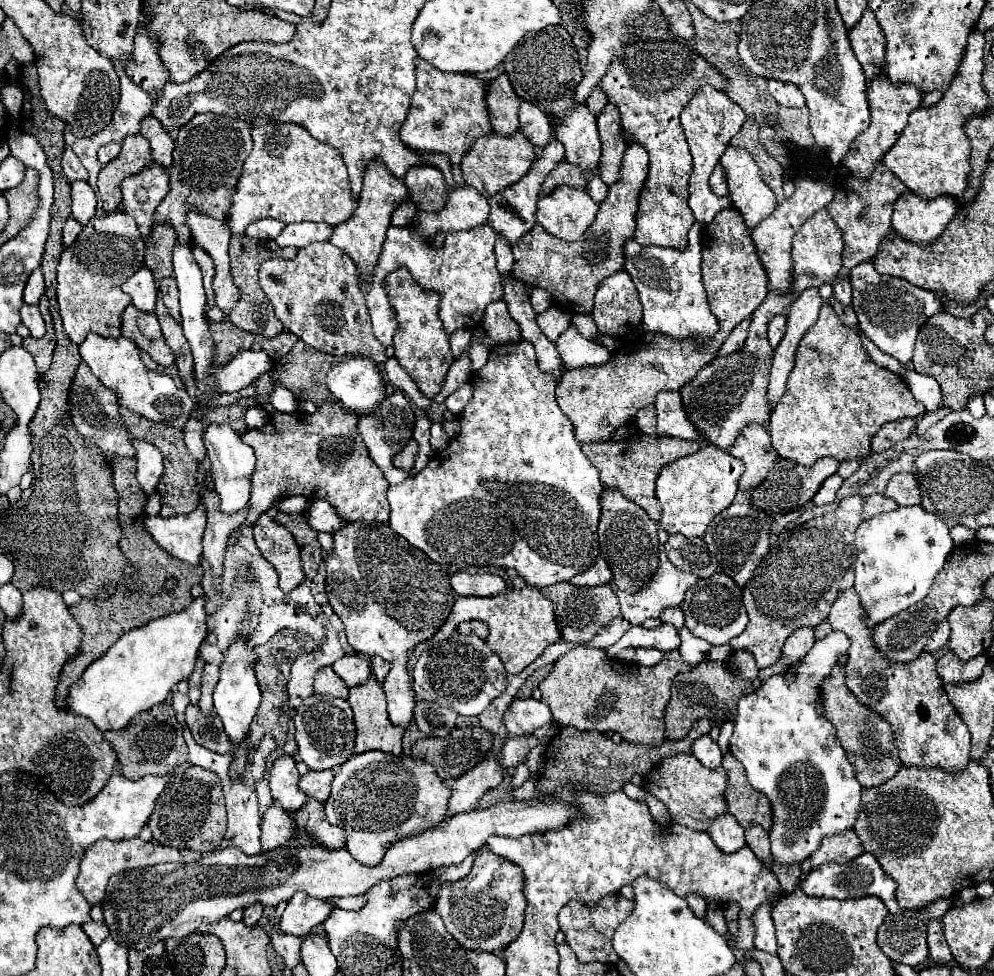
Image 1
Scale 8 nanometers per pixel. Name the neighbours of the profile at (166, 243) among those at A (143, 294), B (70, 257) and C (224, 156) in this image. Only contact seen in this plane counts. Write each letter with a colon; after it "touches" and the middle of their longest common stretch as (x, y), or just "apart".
A: touches (151, 272)
B: touches (144, 252)
C: touches (171, 226)

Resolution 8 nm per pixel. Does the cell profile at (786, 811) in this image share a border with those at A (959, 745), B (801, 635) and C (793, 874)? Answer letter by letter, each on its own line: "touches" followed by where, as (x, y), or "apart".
A: touches (847, 636)
B: touches (804, 654)
C: touches (785, 865)

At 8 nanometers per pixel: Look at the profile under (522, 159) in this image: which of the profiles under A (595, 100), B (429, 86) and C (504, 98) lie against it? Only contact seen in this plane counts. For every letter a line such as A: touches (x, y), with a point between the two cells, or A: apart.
A: apart
B: touches (473, 144)
C: touches (503, 135)

